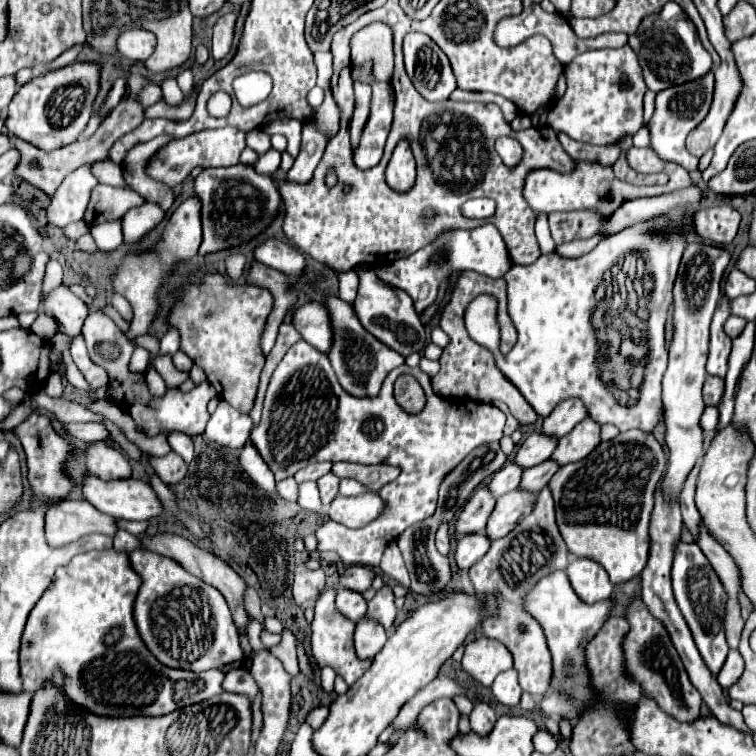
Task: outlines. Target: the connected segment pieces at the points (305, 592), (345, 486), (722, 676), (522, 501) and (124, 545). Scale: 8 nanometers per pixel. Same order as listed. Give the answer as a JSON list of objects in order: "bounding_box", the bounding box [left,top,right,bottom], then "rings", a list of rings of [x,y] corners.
[{"bounding_box":[292,568,324,606],"rings":[[[298,568],[294,572],[292,596],[294,596],[294,602],[298,606],[308,602],[308,600],[316,600],[322,590],[324,590],[324,570]]]},{"bounding_box":[340,480,364,496],"rings":[[[342,480],[340,482],[340,494],[346,494],[346,496],[356,496],[356,494],[362,494],[364,492],[364,486],[360,486],[360,482],[356,480]]]},{"bounding_box":[718,649,744,686],"rings":[[[730,649],[728,658],[726,658],[726,664],[720,670],[720,674],[718,674],[718,682],[722,686],[732,686],[740,678],[742,670],[744,670],[744,658],[742,658],[742,654],[737,649]]]},{"bounding_box":[486,490,536,540],"rings":[[[512,490],[496,500],[496,508],[488,518],[486,536],[490,540],[504,538],[518,524],[520,518],[532,512],[536,494],[524,494],[522,490]]]},{"bounding_box":[114,530,142,552],"rings":[[[118,530],[118,534],[114,536],[114,548],[122,550],[122,552],[132,552],[136,548],[142,546],[142,540],[126,530]]]}]

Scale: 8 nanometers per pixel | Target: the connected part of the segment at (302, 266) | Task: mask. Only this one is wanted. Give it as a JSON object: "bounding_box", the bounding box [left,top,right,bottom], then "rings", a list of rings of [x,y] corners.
{"bounding_box":[254,240,306,274],"rings":[[[266,240],[254,248],[254,258],[264,266],[276,268],[284,274],[302,274],[306,270],[306,258],[302,252],[280,240]]]}

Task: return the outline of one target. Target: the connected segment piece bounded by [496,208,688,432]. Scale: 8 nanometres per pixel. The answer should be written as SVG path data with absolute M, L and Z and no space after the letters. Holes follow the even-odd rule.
M676 208L664 216L656 216L644 224L636 224L620 234L604 238L592 252L588 252L580 258L564 258L556 252L550 252L550 254L542 254L534 264L512 266L512 270L508 270L504 274L506 292L508 292L508 316L512 318L512 322L516 326L518 340L508 354L496 352L496 366L520 390L520 394L536 410L536 414L548 416L558 402L568 400L568 398L580 398L594 422L614 424L622 432L630 430L630 428L650 432L654 428L654 424L658 422L660 406L662 406L660 382L662 382L662 374L668 364L668 350L664 344L664 326L666 326L666 318L668 318L668 308L672 304L672 286L676 280L678 264L680 264L682 252L686 248L686 220L688 220L688 212L684 208ZM632 250L638 250L642 254L642 258L646 262L646 270L648 270L650 278L654 280L654 288L652 288L652 296L648 302L650 316L646 322L646 326L648 326L646 330L650 336L648 370L644 370L644 382L640 386L638 402L634 406L624 406L610 394L610 390L604 386L604 382L600 378L600 368L596 364L600 346L596 344L598 340L596 340L596 332L592 328L592 310L596 306L594 292L596 292L600 280L604 278L604 272L610 270L620 260L620 256L626 256Z

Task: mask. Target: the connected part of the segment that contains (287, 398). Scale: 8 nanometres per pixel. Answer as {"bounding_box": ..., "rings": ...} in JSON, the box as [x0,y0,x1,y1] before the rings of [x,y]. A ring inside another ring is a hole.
{"bounding_box":[250,340,506,566],"rings":[[[304,340],[294,344],[286,352],[282,362],[276,366],[276,370],[270,378],[266,398],[264,398],[262,420],[260,420],[258,426],[252,428],[250,440],[258,448],[258,452],[262,454],[268,468],[274,472],[276,482],[294,476],[300,468],[304,468],[312,462],[326,462],[326,460],[330,460],[330,462],[342,460],[342,462],[356,462],[356,464],[390,464],[390,466],[398,466],[400,468],[398,480],[394,480],[390,490],[380,494],[380,498],[384,500],[386,506],[384,506],[384,512],[376,520],[372,520],[370,524],[366,524],[364,528],[359,529],[350,529],[329,520],[324,522],[315,533],[316,540],[318,540],[318,548],[316,548],[318,552],[334,550],[334,552],[340,554],[344,564],[378,566],[386,544],[396,540],[398,534],[402,534],[408,526],[412,526],[420,520],[426,520],[434,514],[436,498],[438,498],[438,486],[440,486],[442,478],[448,475],[458,462],[462,462],[474,448],[478,448],[480,444],[488,444],[490,440],[500,440],[502,438],[506,416],[492,404],[484,404],[484,402],[470,400],[470,398],[454,398],[450,402],[442,396],[436,396],[432,392],[428,374],[424,374],[420,368],[410,368],[406,364],[398,366],[396,370],[392,370],[388,374],[388,378],[384,380],[382,390],[378,392],[376,398],[350,396],[348,392],[342,390],[342,386],[338,384],[336,374],[330,372],[330,368],[332,368],[332,364],[330,364],[326,354],[322,354],[320,350],[314,350],[314,346],[310,346]],[[400,374],[414,376],[422,384],[422,388],[426,390],[428,402],[426,402],[426,408],[422,412],[408,414],[396,404],[394,394],[392,394],[392,386],[394,386],[394,380]]]}

